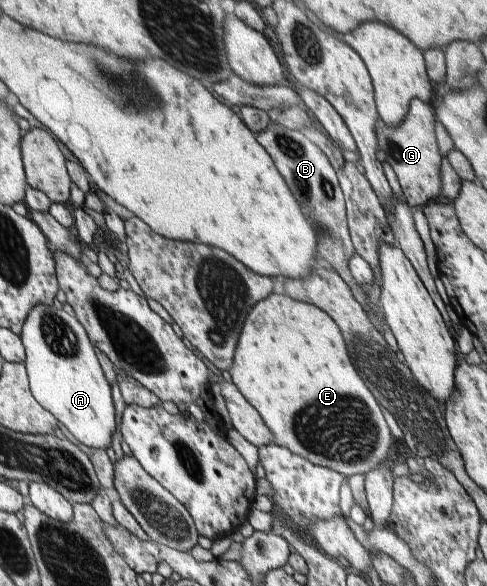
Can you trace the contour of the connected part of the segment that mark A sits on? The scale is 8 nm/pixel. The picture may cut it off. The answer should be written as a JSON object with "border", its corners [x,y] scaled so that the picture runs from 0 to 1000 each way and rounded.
{"border":[[[70,520],[41,577],[53,599],[49,621],[68,677],[170,759],[195,766],[228,761],[228,742],[238,730],[228,659],[216,647],[193,589],[156,538],[138,522]]]}

